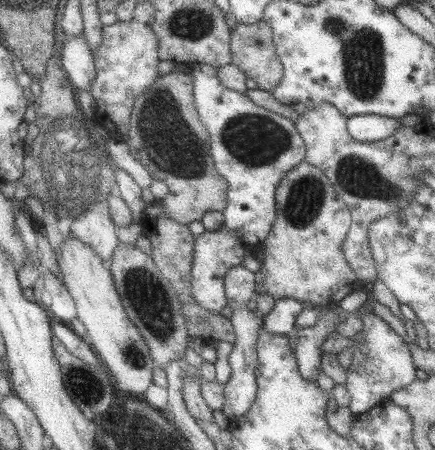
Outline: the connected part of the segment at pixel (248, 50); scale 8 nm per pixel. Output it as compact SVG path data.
M263 19L255 24L239 24L236 22L235 28L230 29L230 51L231 62L243 72L247 79L255 81L259 89L271 92L281 80L283 68L273 46L272 28Z

